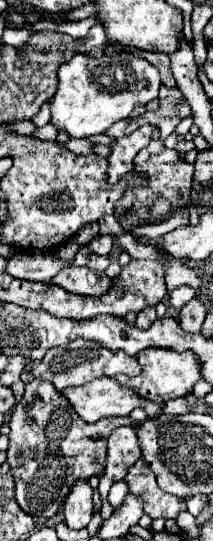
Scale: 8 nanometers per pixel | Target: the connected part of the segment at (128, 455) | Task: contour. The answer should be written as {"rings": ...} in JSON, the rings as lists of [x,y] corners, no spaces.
{"rings":[[[120,426],[108,436],[108,458],[106,458],[106,472],[100,478],[100,496],[106,498],[108,490],[114,482],[122,480],[128,468],[140,458],[140,444],[136,438],[134,428]]]}

